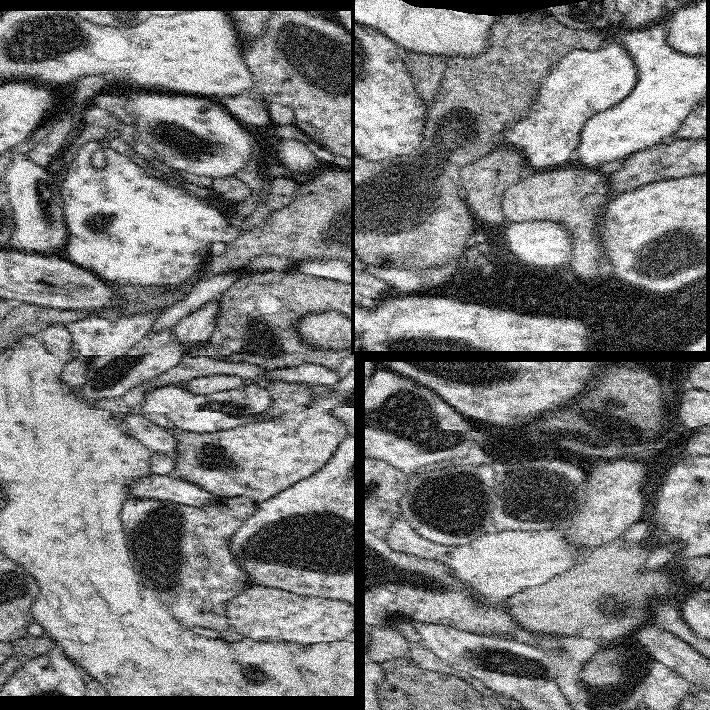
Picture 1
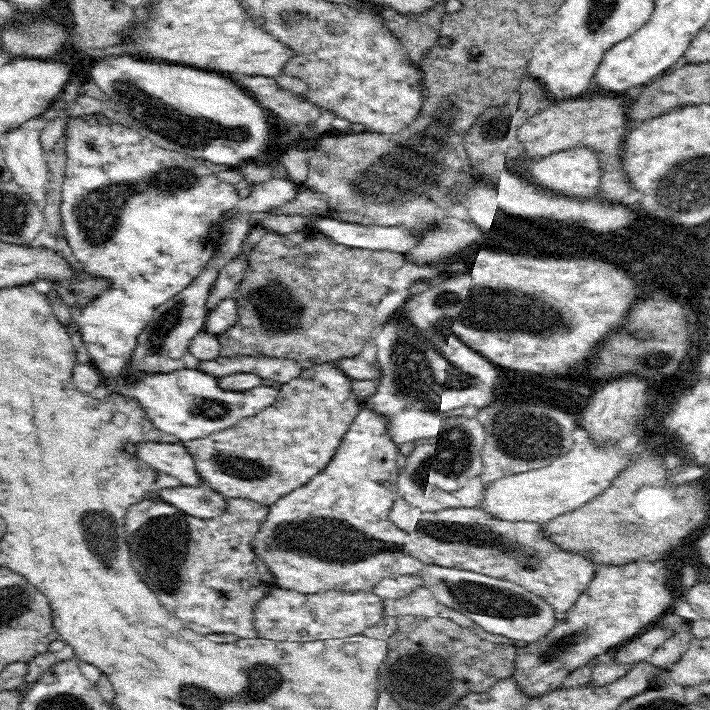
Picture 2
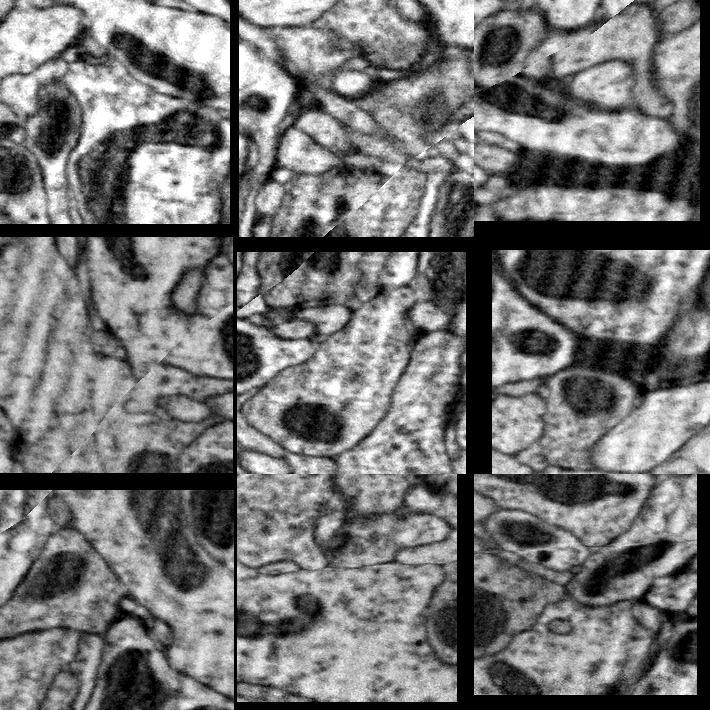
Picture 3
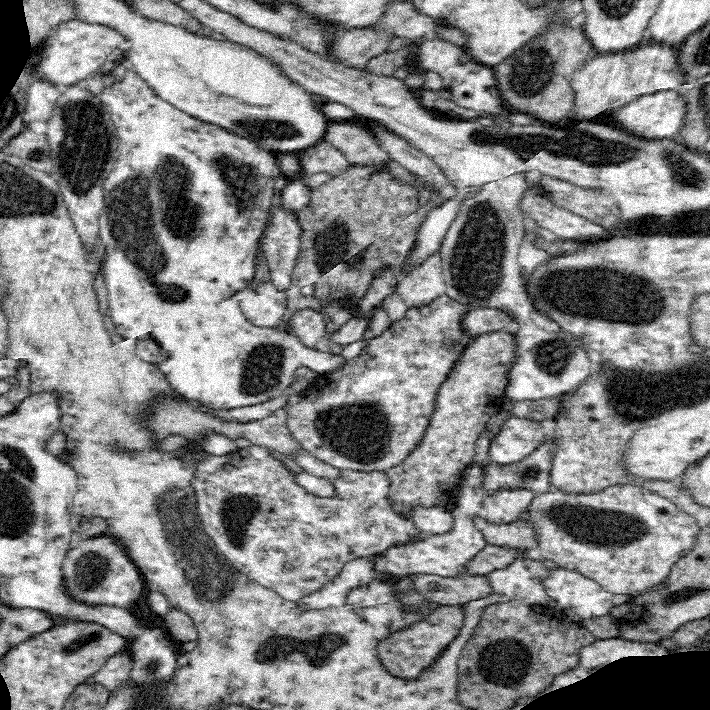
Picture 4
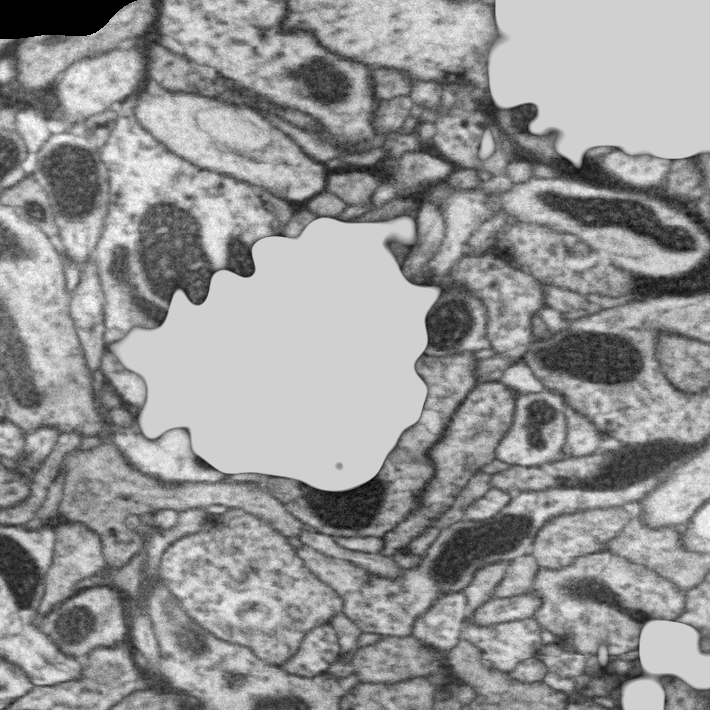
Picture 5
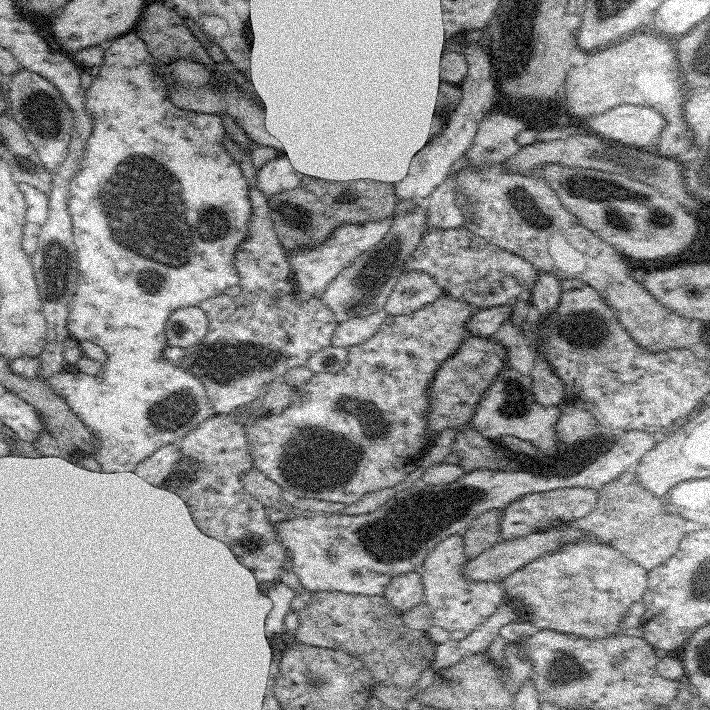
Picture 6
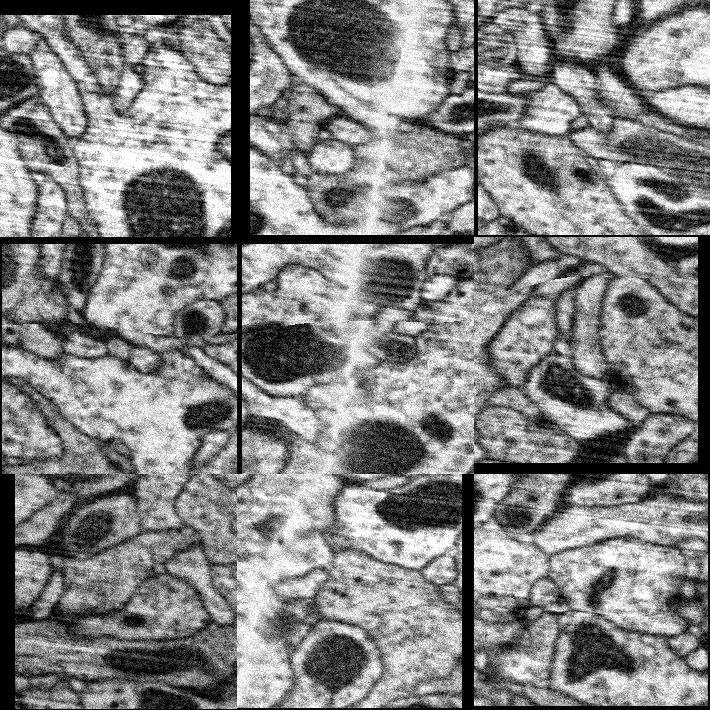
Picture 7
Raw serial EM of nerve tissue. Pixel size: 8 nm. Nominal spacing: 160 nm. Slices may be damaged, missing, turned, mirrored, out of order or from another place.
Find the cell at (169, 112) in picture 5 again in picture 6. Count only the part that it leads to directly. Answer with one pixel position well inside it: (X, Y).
(191, 87)

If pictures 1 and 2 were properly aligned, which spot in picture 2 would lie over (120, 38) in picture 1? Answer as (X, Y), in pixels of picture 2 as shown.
(110, 23)

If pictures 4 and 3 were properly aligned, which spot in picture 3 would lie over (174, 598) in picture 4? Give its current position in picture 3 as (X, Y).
(154, 590)

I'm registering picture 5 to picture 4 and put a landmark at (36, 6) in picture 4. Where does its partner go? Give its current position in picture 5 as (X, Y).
(30, 62)

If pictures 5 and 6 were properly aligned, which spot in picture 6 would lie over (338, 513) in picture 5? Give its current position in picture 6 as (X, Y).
(295, 472)

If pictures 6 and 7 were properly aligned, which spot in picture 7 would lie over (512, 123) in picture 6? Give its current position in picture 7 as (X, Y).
(552, 109)

